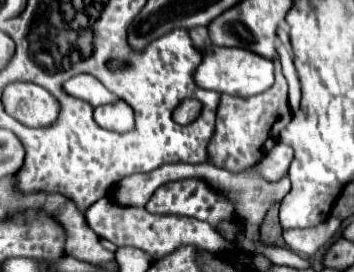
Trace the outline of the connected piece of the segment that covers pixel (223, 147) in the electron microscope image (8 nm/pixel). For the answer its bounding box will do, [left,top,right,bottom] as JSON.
[210,60,290,172]

